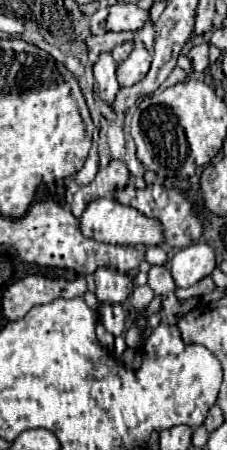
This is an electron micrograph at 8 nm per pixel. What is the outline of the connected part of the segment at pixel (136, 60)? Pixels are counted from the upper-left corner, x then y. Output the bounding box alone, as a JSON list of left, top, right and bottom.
[116,43,150,87]

